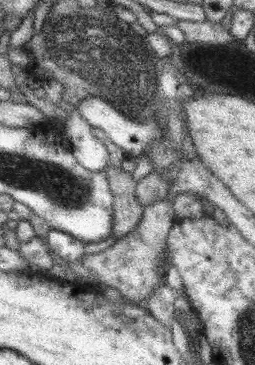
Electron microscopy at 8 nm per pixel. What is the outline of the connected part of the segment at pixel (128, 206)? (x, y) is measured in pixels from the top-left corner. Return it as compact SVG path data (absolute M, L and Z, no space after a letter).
M109 165L104 170L111 193L114 194L113 225L110 235L118 239L139 224L144 208L135 198L136 183L132 180L131 174L122 172L119 168L111 168Z

